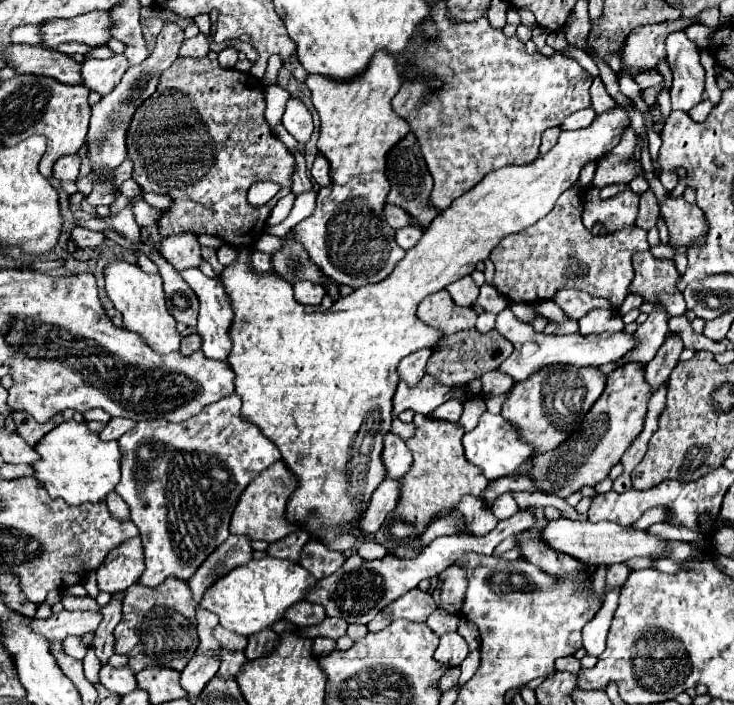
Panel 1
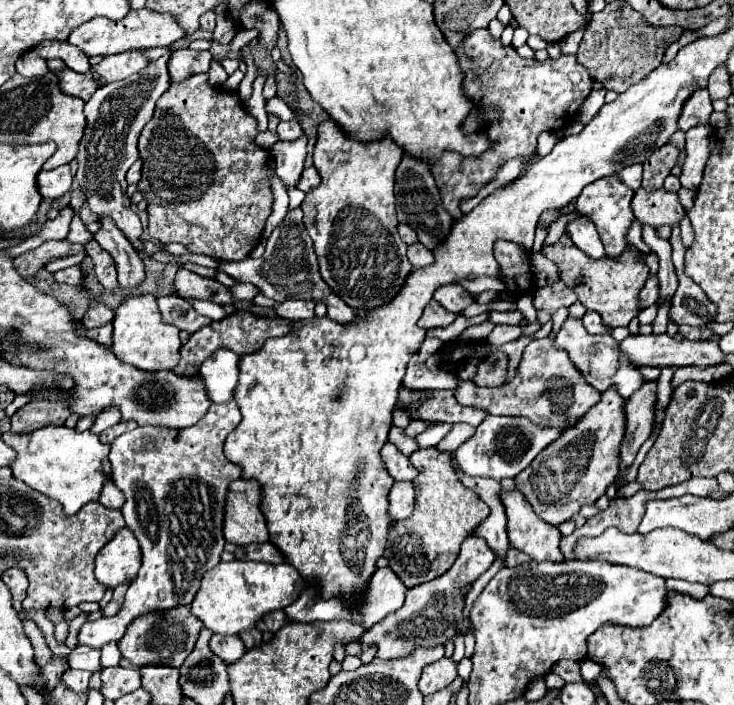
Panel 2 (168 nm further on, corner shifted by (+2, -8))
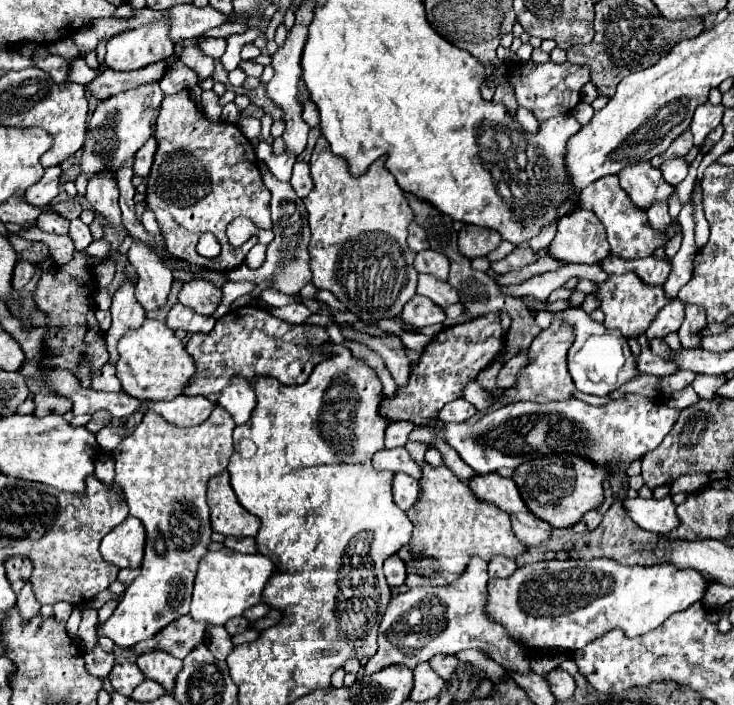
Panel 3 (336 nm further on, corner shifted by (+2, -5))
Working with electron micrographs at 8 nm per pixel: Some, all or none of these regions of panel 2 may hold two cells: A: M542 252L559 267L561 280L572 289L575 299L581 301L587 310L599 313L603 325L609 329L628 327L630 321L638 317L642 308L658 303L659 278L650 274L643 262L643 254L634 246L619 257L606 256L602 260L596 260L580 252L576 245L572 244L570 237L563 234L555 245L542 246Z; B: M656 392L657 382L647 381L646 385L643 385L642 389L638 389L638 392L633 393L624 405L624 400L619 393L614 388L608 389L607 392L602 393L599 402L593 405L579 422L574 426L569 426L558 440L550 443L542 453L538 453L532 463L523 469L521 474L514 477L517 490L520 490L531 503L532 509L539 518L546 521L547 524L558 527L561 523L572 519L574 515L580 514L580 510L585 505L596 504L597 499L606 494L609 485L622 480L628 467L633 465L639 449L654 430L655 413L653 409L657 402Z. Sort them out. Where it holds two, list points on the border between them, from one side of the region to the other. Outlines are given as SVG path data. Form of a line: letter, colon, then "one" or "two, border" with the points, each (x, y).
A: two, border (650, 274), (639, 291), (639, 303), (642, 307)
B: two, border (624, 405), (623, 435), (618, 449), (617, 480)

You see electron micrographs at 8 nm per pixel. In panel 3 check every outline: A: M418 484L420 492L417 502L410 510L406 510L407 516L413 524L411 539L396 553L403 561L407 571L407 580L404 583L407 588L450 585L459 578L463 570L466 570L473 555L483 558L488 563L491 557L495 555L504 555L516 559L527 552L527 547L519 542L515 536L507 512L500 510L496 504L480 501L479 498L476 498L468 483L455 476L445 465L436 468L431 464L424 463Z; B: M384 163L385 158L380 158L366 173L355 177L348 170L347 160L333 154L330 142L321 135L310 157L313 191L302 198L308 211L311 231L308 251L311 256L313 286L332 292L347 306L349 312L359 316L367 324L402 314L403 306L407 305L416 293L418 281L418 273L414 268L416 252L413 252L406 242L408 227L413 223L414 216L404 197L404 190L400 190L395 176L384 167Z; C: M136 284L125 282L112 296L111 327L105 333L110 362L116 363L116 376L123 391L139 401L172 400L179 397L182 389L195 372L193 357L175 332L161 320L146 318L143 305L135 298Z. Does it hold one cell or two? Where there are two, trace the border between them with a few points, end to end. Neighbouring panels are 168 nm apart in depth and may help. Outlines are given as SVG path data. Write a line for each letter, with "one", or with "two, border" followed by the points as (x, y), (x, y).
A: one
B: one
C: two, border (145, 317), (139, 327), (128, 328), (118, 340), (116, 345), (118, 353), (116, 362)

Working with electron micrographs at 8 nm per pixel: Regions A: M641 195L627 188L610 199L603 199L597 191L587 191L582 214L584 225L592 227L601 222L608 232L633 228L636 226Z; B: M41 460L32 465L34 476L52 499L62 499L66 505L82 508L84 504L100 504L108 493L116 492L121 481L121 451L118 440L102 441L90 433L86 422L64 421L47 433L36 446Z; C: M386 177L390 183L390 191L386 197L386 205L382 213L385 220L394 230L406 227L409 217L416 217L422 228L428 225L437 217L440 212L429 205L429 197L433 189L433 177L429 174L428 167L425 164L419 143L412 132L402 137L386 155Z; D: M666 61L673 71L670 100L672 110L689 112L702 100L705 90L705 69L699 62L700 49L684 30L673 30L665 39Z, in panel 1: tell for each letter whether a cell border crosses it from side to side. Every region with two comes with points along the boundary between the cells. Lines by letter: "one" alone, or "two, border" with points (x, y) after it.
A: one
B: one
C: two, border (386, 204), (397, 204), (410, 215)
D: one

